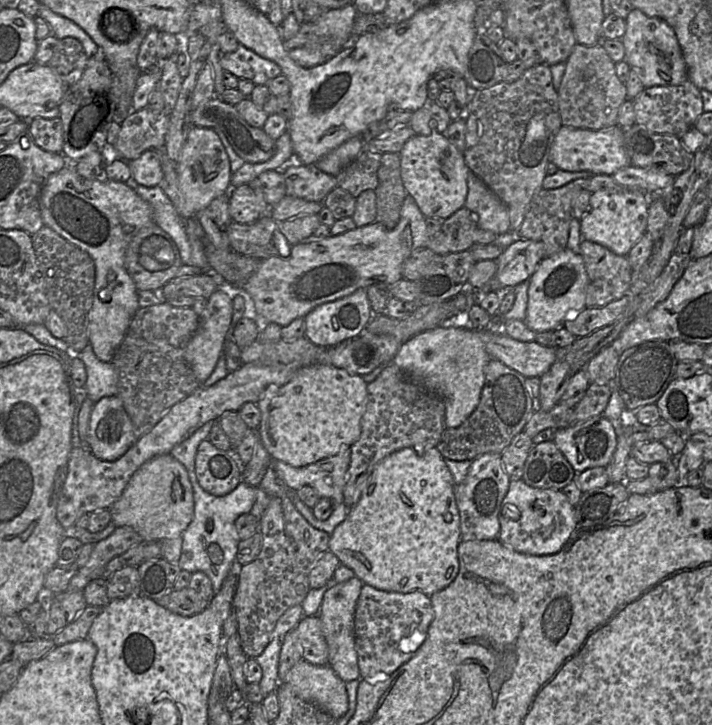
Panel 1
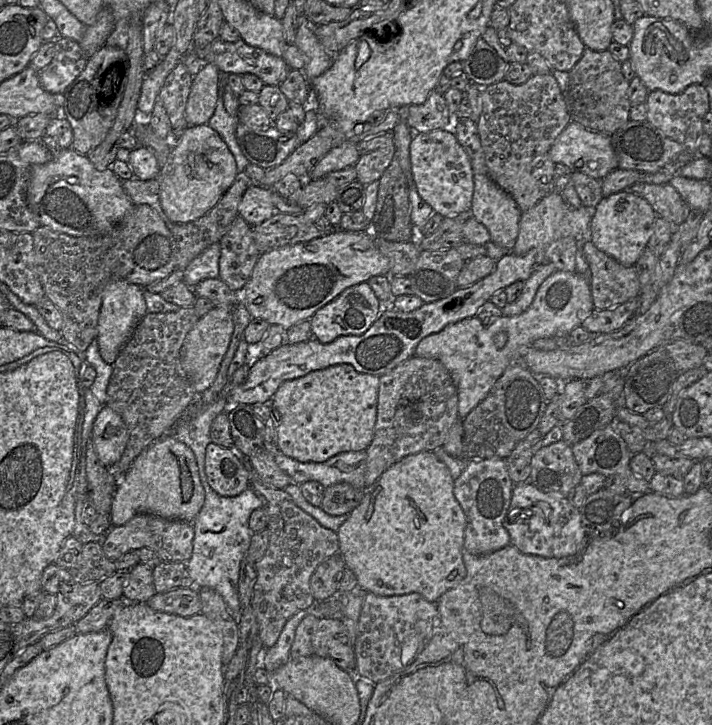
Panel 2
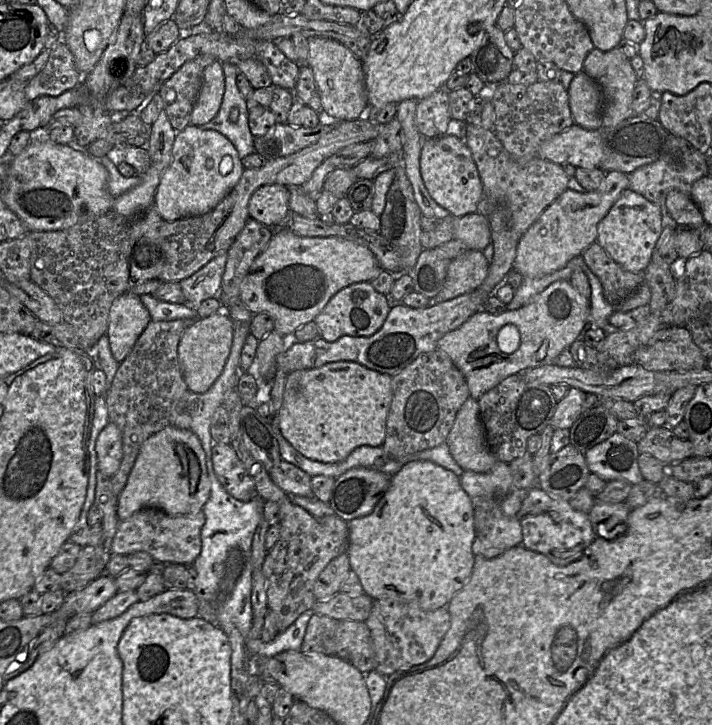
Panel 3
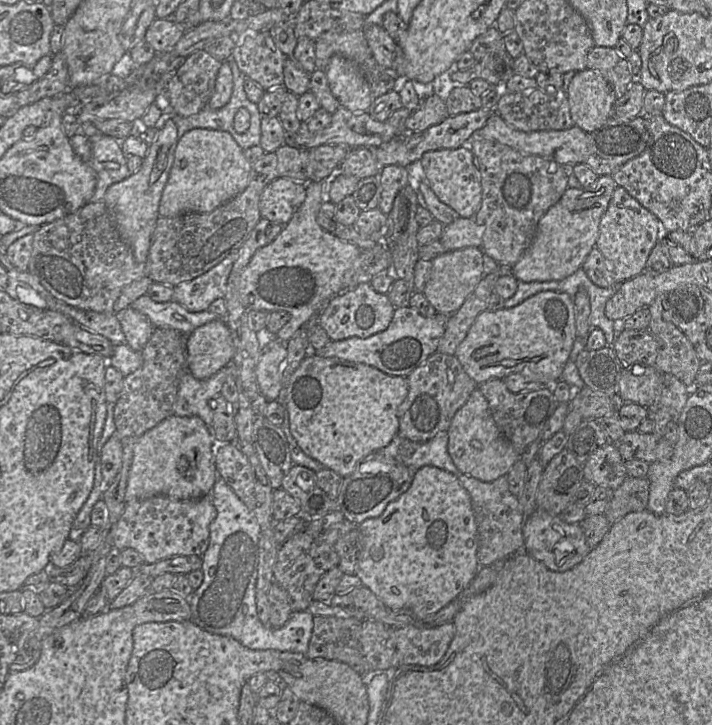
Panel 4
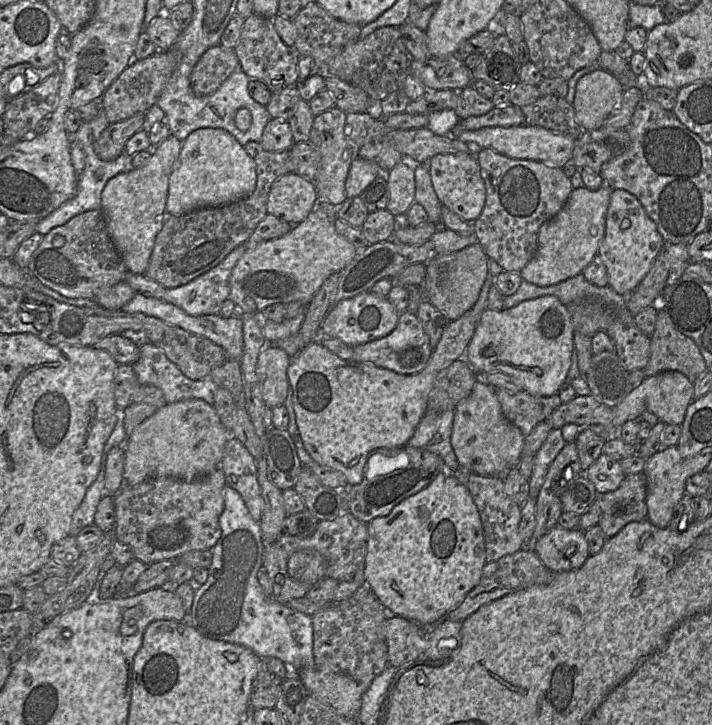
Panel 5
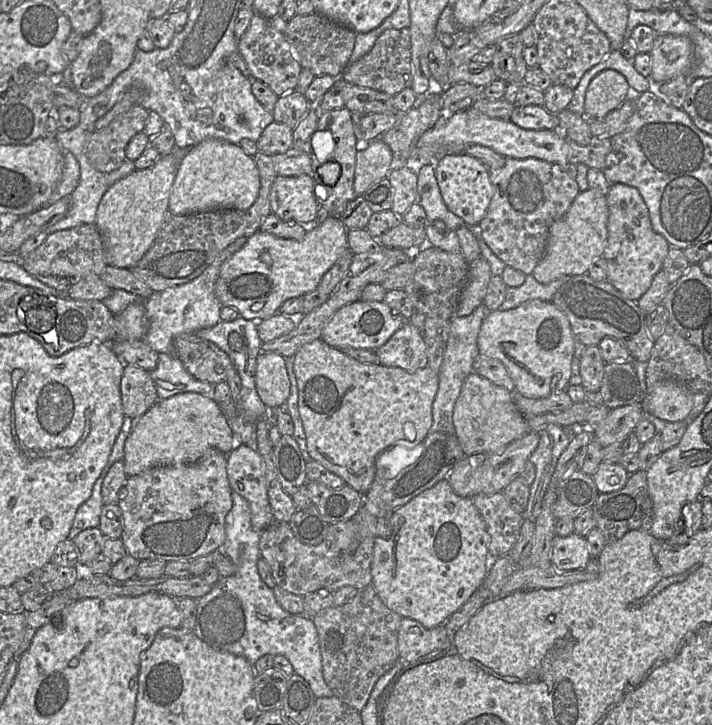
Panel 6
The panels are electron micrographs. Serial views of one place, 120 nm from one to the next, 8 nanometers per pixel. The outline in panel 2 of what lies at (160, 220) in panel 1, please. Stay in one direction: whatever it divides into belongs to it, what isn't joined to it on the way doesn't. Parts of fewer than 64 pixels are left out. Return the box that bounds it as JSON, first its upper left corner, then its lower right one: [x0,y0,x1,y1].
[122,178,172,229]

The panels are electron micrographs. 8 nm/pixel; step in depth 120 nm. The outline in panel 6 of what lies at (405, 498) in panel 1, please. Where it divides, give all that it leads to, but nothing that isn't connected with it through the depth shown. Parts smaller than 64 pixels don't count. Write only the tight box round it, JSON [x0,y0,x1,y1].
[371,479,490,629]

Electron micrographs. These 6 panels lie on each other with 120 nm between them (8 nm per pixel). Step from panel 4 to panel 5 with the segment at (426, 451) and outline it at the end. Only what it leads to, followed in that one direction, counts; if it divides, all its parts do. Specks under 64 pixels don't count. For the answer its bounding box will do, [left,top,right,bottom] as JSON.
[407,409,459,473]

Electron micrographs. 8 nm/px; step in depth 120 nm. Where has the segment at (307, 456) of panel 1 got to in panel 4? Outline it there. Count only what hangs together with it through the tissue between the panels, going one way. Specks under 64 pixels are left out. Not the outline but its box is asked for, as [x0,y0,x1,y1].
[286,353,407,478]

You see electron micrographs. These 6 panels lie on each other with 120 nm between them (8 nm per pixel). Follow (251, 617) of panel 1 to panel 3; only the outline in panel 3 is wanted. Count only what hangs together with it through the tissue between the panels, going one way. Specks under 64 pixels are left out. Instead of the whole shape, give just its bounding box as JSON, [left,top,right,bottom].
[222,388,346,633]

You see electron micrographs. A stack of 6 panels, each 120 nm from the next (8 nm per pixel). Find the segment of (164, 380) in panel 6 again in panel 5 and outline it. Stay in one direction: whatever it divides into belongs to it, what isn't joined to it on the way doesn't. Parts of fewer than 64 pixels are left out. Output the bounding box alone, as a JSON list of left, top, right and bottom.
[132,343,218,405]

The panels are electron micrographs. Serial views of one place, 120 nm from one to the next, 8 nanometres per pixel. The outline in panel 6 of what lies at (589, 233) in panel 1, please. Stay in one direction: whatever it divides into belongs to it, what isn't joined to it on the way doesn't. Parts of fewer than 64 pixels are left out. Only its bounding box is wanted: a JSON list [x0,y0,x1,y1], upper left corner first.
[602,183,671,301]

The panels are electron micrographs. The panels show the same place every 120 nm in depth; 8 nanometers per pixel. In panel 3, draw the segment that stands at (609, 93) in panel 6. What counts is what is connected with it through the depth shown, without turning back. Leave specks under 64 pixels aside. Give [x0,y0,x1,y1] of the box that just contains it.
[566,71,602,130]

